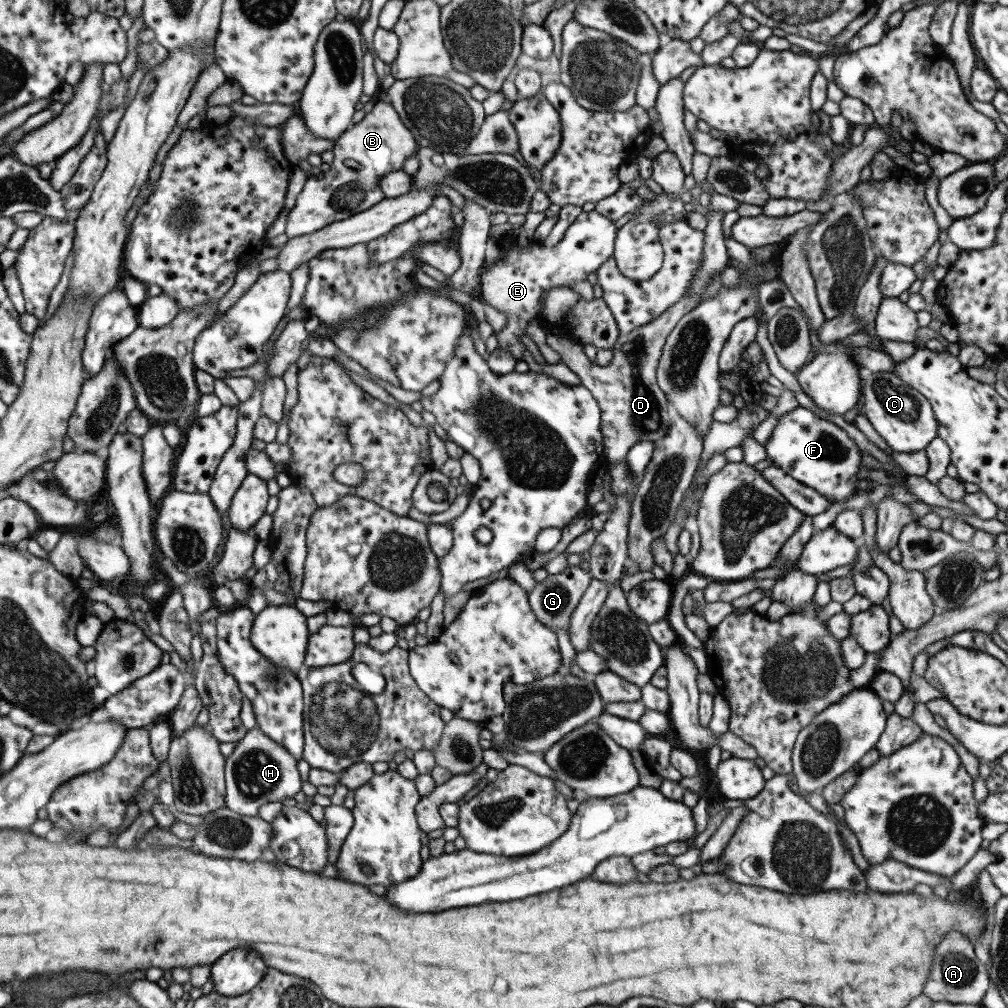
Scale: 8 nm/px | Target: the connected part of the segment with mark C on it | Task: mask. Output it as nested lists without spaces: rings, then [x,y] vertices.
[[[861,368],[860,392],[864,398],[863,412],[875,432],[894,452],[913,452],[924,448],[937,436],[932,408],[927,399],[914,388],[901,382],[890,372],[871,372]]]

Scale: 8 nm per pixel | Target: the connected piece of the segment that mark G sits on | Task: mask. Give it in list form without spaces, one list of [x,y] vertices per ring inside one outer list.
[[[568,566],[559,574],[549,574],[527,593],[531,612],[539,623],[553,632],[569,632],[569,619],[591,580],[579,566]]]

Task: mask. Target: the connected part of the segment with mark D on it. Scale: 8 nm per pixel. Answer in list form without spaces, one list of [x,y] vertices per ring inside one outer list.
[[[710,211],[706,216],[706,227],[702,231],[702,259],[694,279],[691,279],[690,291],[649,323],[634,328],[627,334],[618,335],[612,347],[612,359],[607,366],[597,367],[595,363],[589,361],[582,352],[582,346],[571,342],[561,327],[544,327],[545,344],[559,354],[559,360],[576,374],[580,384],[592,394],[598,404],[606,465],[623,459],[629,447],[640,440],[657,442],[672,423],[669,402],[656,383],[656,366],[665,338],[668,337],[675,323],[700,302],[700,294],[712,281],[714,274],[728,265],[731,260],[725,253],[724,237],[721,233],[723,215],[723,212]]]

